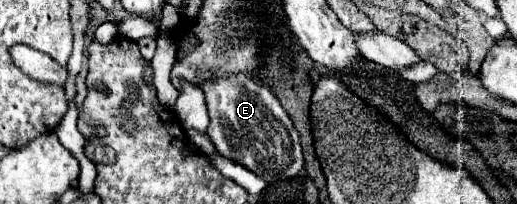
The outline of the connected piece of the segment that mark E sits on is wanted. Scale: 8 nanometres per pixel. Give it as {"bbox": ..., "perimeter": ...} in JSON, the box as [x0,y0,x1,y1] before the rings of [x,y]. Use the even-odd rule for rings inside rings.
{"bbox":[199,74,303,184],"perimeter":[[[229,74],[223,80],[217,76],[205,78],[199,88],[205,92],[211,118],[207,134],[221,156],[245,166],[269,184],[299,174],[303,168],[303,152],[297,130],[269,88],[257,84],[247,74]]]}

